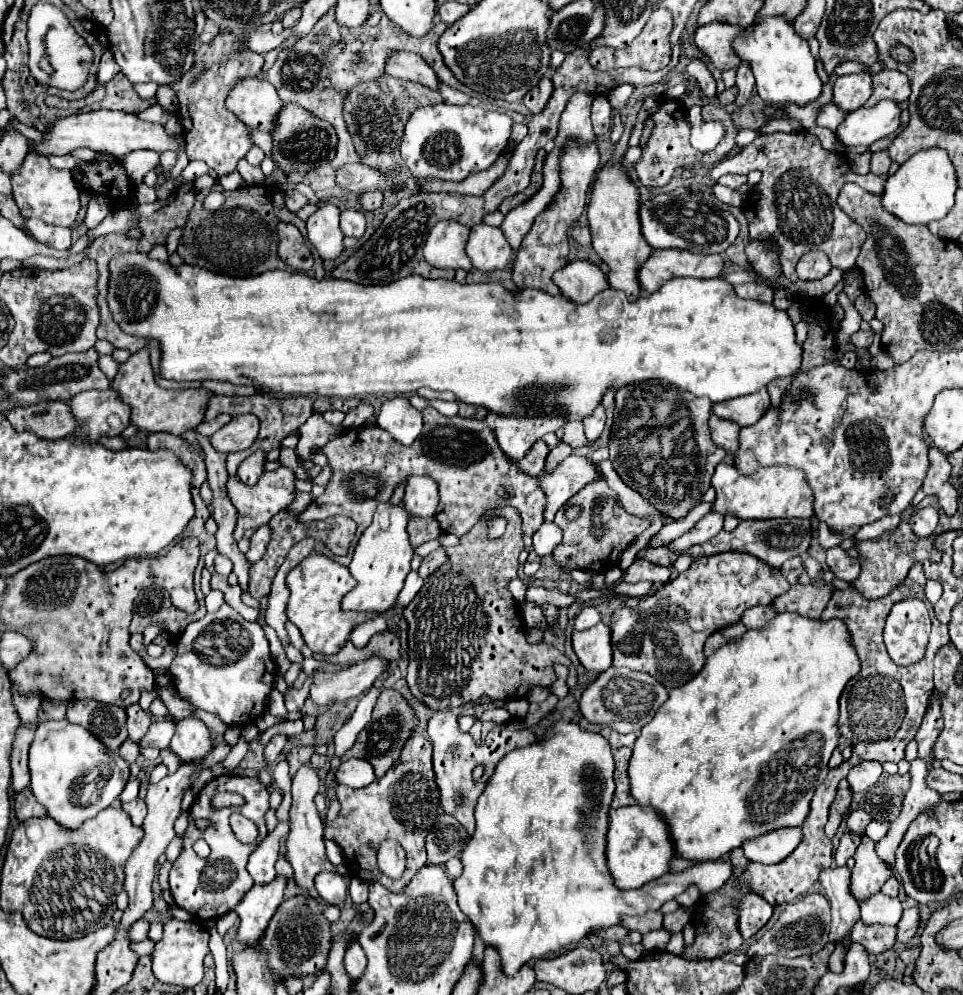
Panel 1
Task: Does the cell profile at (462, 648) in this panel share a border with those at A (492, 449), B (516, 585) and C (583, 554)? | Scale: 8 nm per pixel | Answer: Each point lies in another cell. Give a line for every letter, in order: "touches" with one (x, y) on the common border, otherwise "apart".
A: touches (520, 517)
B: touches (510, 591)
C: apart

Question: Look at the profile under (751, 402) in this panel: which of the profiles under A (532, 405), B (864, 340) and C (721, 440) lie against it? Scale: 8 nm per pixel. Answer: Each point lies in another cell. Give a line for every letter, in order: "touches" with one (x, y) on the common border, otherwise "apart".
A: touches (739, 395)
B: apart
C: touches (726, 419)

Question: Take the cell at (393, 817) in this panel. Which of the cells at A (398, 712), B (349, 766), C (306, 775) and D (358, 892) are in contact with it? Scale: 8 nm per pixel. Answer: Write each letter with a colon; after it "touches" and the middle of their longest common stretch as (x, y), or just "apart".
A: touches (398, 756)
B: touches (356, 787)
C: touches (323, 830)
D: touches (359, 879)

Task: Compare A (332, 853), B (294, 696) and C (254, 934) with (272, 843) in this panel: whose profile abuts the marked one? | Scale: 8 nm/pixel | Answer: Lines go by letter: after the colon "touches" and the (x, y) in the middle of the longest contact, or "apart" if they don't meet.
A: apart
B: apart
C: touches (265, 883)

